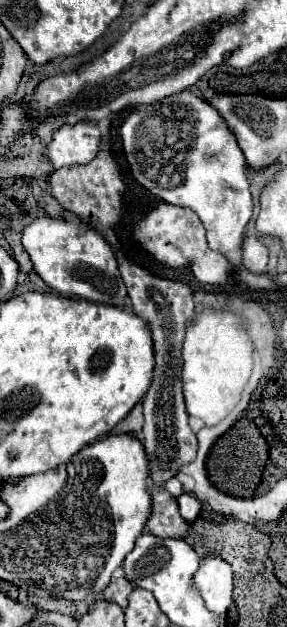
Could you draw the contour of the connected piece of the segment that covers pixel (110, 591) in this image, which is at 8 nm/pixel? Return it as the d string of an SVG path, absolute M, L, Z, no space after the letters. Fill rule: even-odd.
M116 577L108 583L108 587L104 589L104 599L106 601L112 601L112 603L118 603L120 607L126 607L128 603L128 595L132 591L132 583L126 581L124 577Z

